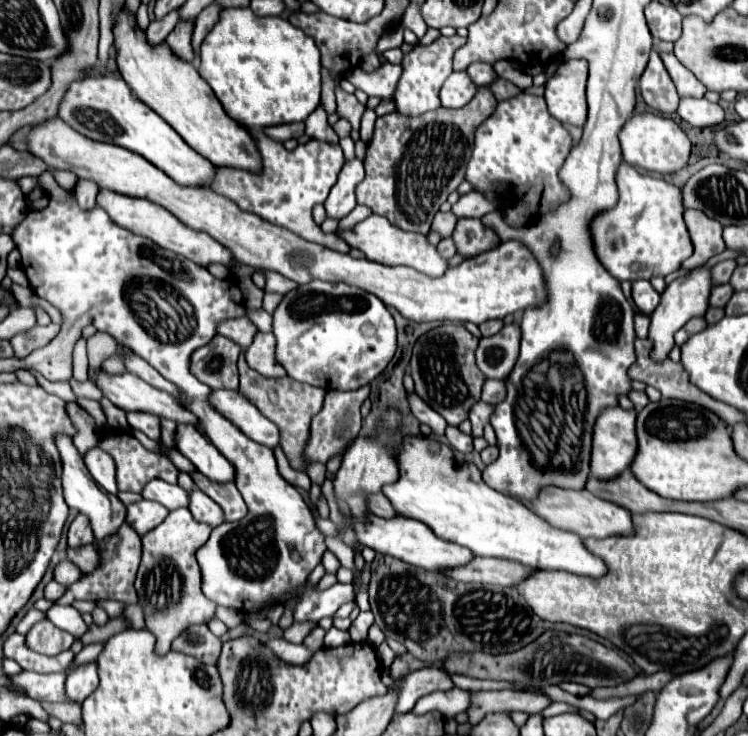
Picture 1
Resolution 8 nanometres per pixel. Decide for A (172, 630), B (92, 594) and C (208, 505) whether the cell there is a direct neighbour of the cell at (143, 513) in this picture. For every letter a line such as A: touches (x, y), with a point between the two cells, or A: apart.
A: touches (156, 525)
B: touches (133, 528)
C: apart

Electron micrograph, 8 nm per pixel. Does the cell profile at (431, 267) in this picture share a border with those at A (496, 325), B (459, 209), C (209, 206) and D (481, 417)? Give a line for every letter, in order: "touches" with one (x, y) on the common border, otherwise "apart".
A: apart
B: apart
C: touches (407, 267)
D: apart

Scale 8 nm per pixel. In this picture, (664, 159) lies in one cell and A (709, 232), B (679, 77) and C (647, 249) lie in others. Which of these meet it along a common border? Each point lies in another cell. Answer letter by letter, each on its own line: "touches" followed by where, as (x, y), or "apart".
A: apart
B: apart
C: touches (640, 169)

